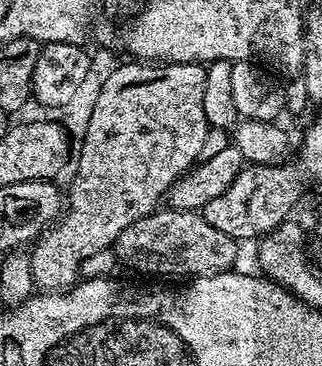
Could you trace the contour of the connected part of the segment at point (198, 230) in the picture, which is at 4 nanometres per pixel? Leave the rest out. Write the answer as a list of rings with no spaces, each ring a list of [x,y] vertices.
[[[162,207],[152,212],[150,216],[139,218],[139,222],[131,222],[123,234],[119,234],[115,245],[115,253],[118,261],[145,276],[185,276],[184,278],[196,278],[198,276],[210,276],[216,272],[228,272],[234,267],[237,260],[238,241],[233,240],[223,230],[215,230],[207,218],[201,216],[200,211],[188,212],[182,208]]]

